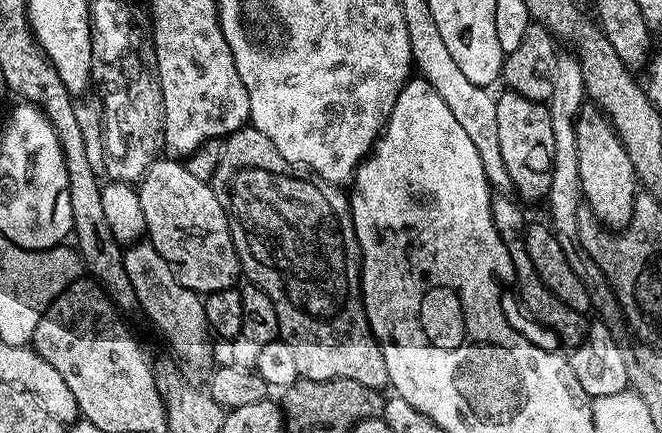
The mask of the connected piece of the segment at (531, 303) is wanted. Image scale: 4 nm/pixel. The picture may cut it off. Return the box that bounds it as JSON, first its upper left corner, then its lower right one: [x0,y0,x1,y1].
[492,195,586,346]

